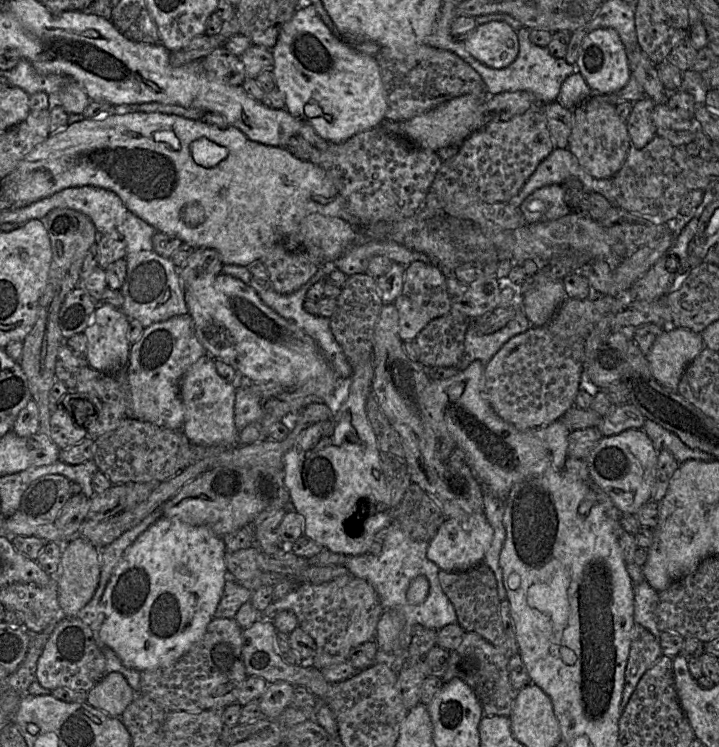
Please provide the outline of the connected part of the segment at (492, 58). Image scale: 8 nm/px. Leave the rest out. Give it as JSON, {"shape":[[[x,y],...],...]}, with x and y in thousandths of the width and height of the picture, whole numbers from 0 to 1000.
{"shape":[[[698,28],[665,33],[645,58],[662,80],[687,92],[707,90],[722,70],[719,43]]]}

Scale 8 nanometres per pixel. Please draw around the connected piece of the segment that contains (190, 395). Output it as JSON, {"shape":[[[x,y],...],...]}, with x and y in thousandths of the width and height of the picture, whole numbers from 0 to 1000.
{"shape":[[[287,474],[267,487],[253,505],[250,531],[256,545],[255,580],[270,596],[330,597],[325,566],[328,522],[302,498],[298,481]]]}

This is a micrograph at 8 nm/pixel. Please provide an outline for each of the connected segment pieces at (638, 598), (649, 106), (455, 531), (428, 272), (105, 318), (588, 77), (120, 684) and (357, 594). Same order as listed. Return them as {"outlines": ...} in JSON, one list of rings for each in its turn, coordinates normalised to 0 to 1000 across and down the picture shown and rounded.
{"outlines":[[[[898,776],[882,784],[882,833],[894,838],[914,855],[919,849],[914,839],[912,815],[915,807],[915,793]]],[[[901,129],[882,137],[879,150],[871,163],[878,191],[885,198],[897,197],[912,181],[907,154],[911,138]]],[[[673,684],[659,685],[644,692],[620,693],[604,720],[597,726],[594,747],[612,763],[634,766],[654,762],[672,754],[686,723],[686,708]]],[[[573,351],[563,357],[559,391],[547,407],[554,416],[556,454],[561,458],[577,456],[599,430],[626,419],[627,400],[620,369],[599,351]]],[[[153,408],[134,410],[125,432],[115,443],[120,452],[117,478],[125,491],[147,501],[160,501],[177,491],[182,463],[178,456],[179,428],[168,415]]],[[[834,37],[821,41],[812,51],[800,86],[805,96],[828,126],[857,123],[873,111],[878,91],[871,66],[861,46],[853,37]]],[[[164,900],[149,902],[127,924],[120,940],[154,960],[167,960],[189,928]]],[[[476,770],[459,779],[446,782],[413,782],[396,799],[380,805],[369,817],[362,819],[360,829],[381,831],[385,823],[396,817],[409,819],[414,830],[414,839],[419,839],[438,858],[439,871],[433,892],[451,897],[484,885],[488,870],[495,865],[522,857],[533,811],[524,793],[509,776],[491,770]]]]}

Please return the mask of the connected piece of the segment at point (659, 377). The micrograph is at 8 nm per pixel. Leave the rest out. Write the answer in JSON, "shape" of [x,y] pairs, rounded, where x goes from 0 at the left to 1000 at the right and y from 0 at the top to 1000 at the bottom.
{"shape":[[[950,439],[925,440],[900,474],[908,505],[922,518],[942,525],[953,493],[978,466],[974,447]]]}

